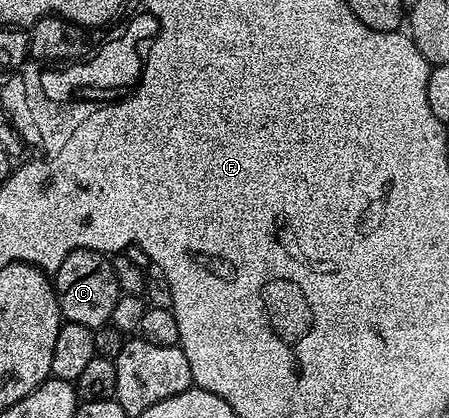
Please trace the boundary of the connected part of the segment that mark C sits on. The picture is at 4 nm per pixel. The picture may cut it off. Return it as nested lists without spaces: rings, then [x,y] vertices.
[[[82,247],[69,253],[69,257],[61,261],[61,269],[54,271],[53,282],[59,313],[66,322],[92,329],[106,328],[110,324],[113,305],[117,305],[121,292],[111,259],[104,252]]]

